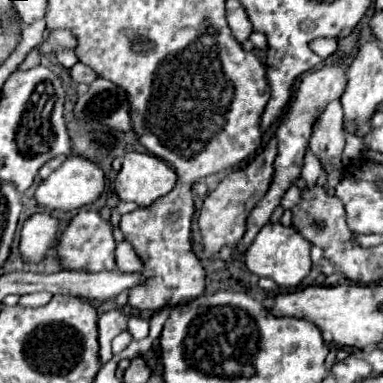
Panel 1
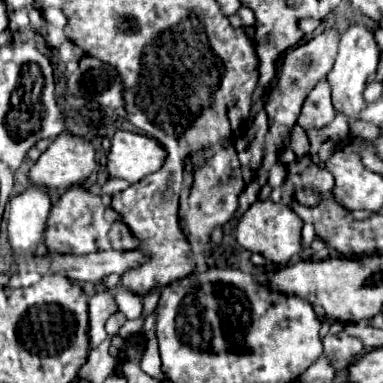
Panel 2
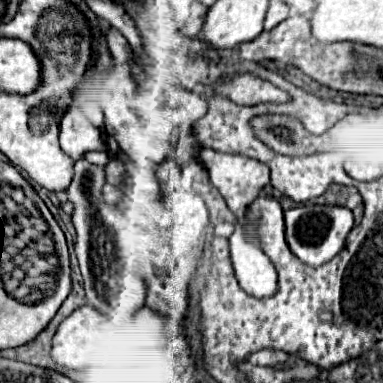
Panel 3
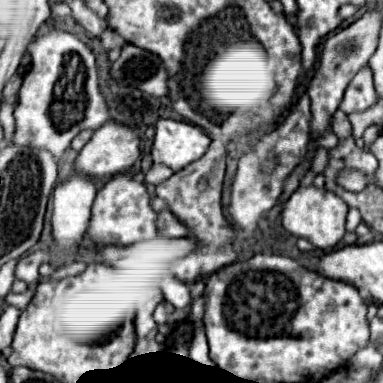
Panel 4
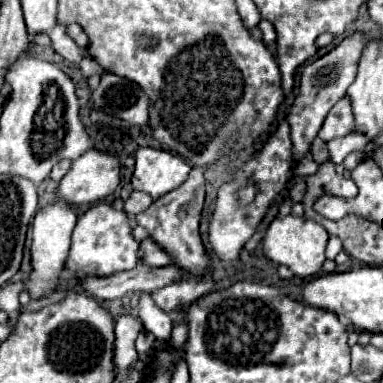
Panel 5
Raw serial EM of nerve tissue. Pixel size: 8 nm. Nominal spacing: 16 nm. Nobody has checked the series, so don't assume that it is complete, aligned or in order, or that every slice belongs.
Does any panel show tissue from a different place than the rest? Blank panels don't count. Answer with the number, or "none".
3

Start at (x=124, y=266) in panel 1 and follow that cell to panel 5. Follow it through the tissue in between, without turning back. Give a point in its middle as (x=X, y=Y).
(x=151, y=255)

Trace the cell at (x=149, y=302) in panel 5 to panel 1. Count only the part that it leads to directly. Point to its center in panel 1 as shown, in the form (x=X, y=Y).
(x=139, y=328)

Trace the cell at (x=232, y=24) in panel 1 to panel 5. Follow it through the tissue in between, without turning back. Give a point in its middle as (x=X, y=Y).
(x=246, y=6)

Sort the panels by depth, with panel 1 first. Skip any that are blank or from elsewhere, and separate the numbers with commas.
1, 2, 4, 5

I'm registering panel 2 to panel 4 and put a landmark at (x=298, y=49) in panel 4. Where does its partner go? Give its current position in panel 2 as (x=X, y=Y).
(x=257, y=63)

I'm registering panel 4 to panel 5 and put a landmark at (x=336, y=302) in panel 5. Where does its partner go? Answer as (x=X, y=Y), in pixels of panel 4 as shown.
(x=356, y=274)

